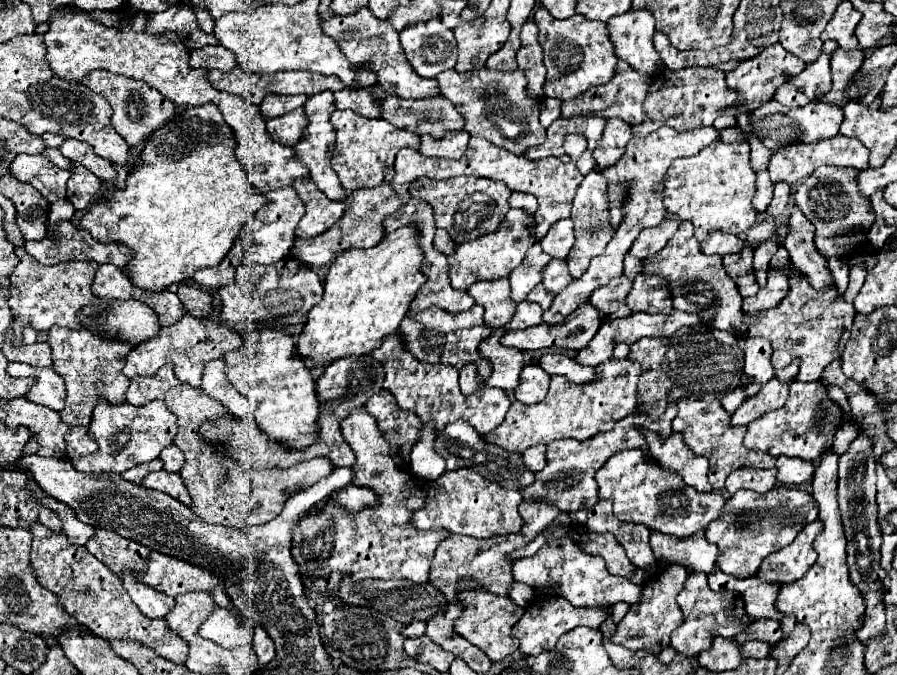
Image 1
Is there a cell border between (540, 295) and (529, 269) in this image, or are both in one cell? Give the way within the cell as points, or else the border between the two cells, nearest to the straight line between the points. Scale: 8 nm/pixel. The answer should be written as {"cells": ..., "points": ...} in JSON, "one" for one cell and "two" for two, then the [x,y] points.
{"cells":"two","points":[[527,301],[527,297],[530,295],[530,292],[537,285],[540,285],[542,283]]}

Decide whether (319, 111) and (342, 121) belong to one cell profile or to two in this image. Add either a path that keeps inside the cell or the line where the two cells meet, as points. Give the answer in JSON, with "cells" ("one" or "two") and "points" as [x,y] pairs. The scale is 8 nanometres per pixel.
{"cells":"two","points":[[336,110],[330,118],[336,135],[331,165],[340,179],[340,184],[347,190],[348,194]]}

